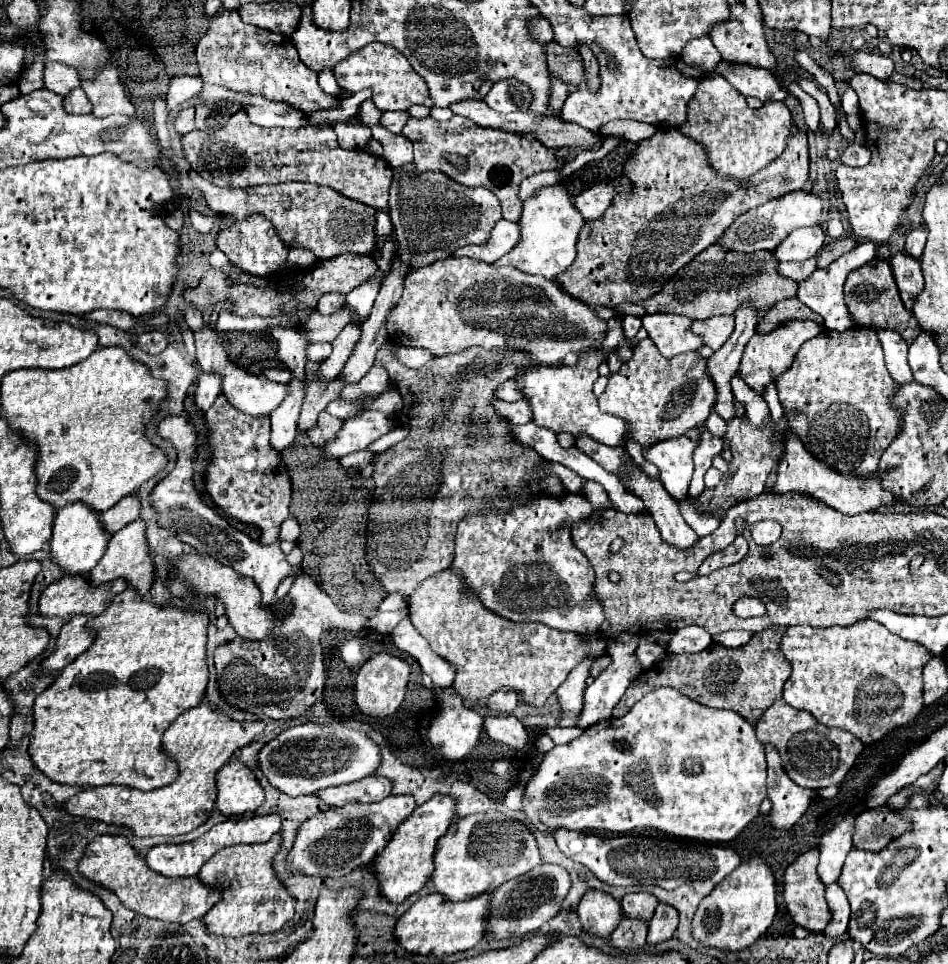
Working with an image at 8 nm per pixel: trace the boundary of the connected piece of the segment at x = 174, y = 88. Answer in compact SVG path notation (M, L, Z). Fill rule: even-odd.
M190 75L174 77L170 81L170 89L168 89L168 97L166 97L166 107L174 109L176 105L182 105L184 101L190 101L200 91L202 91L202 79L200 77L190 77Z

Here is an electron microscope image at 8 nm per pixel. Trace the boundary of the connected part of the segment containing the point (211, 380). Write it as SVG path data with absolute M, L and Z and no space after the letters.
M200 371L198 377L198 389L196 389L196 405L200 411L208 411L214 403L214 399L220 395L222 391L222 377L218 373L206 373Z

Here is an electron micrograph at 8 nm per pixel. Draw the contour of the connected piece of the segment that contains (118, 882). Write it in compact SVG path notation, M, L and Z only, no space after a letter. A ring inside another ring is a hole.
M98 835L94 841L86 847L84 857L80 861L80 871L104 885L110 887L120 901L146 917L162 919L162 921L176 921L176 923L188 923L192 919L204 917L222 897L222 893L200 881L200 877L166 877L160 873L154 873L146 859L138 855L138 851L126 841L124 835Z

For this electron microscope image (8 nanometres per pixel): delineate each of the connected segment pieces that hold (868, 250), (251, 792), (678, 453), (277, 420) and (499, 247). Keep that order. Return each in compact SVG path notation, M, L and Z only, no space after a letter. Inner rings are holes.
M860 241L856 249L852 249L852 253L848 255L842 255L838 261L830 263L826 269L818 269L814 271L808 279L800 281L798 285L798 299L808 305L814 313L818 313L824 323L826 323L826 329L832 329L832 331L850 331L850 329L858 329L862 325L854 323L846 303L844 303L844 281L848 277L850 271L854 271L856 267L862 267L864 263L872 261L876 257L876 245L872 241Z
M236 757L230 759L218 771L218 799L216 807L224 815L244 815L256 811L264 803L264 789L256 779L254 771L240 763Z
M686 435L658 441L644 449L644 459L658 467L662 485L678 501L688 495L688 485L694 469L692 451L694 441L690 441Z
M292 375L292 379L288 381L286 397L278 405L278 409L274 409L274 413L270 415L270 419L272 419L270 443L278 453L294 441L298 415L300 415L300 409L304 403L306 387L308 387L308 379L298 379Z
M500 219L498 225L492 229L490 241L486 241L486 245L468 245L466 249L458 249L456 255L484 263L494 263L520 243L520 231L522 227L518 223Z

